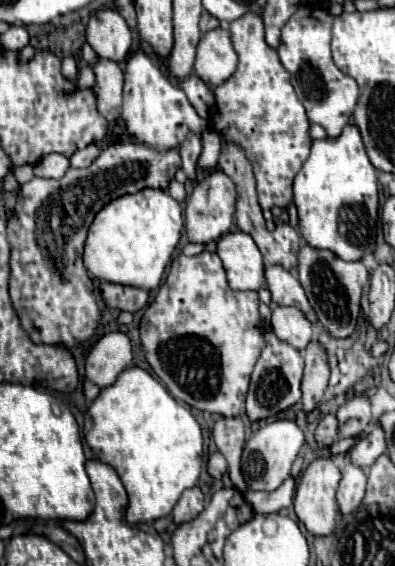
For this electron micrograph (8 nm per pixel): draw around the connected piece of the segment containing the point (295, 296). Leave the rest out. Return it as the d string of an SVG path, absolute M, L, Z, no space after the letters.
M269 264L269 266L265 266L263 272L265 272L267 288L271 290L273 302L277 302L279 306L297 306L299 310L305 312L305 316L311 322L315 320L315 312L309 306L307 296L295 274L291 274L289 270L285 270L279 264Z

